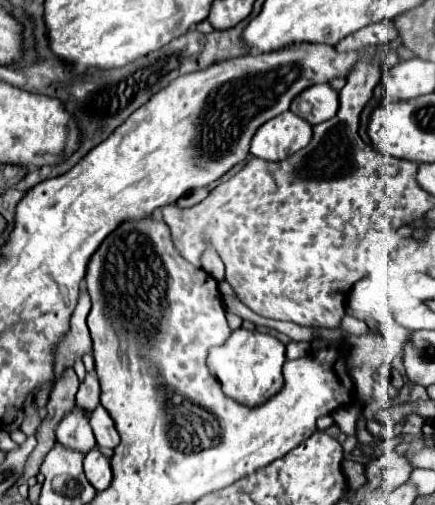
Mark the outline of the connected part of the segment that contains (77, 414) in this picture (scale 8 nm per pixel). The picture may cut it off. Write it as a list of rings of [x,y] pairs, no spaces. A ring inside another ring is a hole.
[[[74,407],[70,415],[66,415],[66,419],[62,419],[62,423],[58,423],[56,427],[56,439],[76,451],[90,451],[96,447],[94,443],[94,433],[90,427],[90,413],[82,411],[80,407]]]

